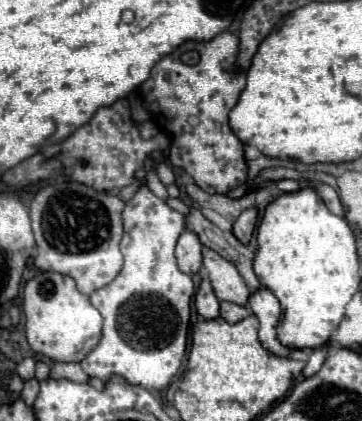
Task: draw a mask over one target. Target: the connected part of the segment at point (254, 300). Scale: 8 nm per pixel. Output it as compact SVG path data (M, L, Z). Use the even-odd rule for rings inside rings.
M260 288L256 292L250 294L248 298L248 308L254 312L254 316L260 320L260 340L266 348L270 348L274 354L278 356L288 356L292 350L282 346L276 340L276 326L280 320L280 302L278 298L268 290L268 288Z

